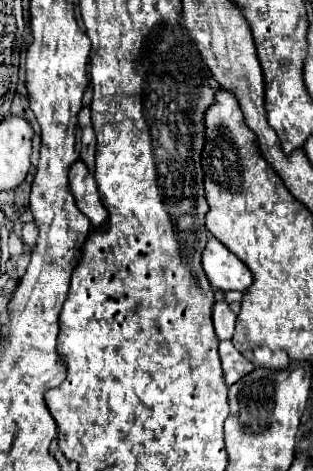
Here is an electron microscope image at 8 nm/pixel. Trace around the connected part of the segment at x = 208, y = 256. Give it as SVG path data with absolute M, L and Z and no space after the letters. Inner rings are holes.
M215 237L207 241L203 251L203 271L211 285L221 291L247 291L253 281L249 267Z

